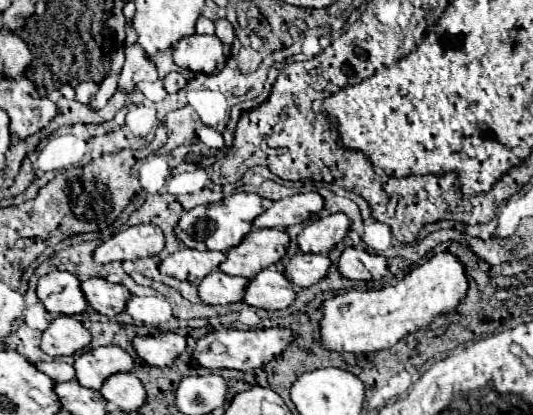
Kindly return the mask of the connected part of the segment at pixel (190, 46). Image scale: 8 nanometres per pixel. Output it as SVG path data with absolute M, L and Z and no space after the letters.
M201 34L183 36L173 48L173 62L193 72L217 74L225 68L223 44L215 34L213 36L201 36Z

